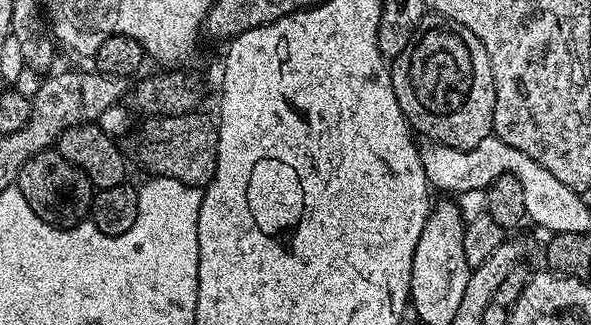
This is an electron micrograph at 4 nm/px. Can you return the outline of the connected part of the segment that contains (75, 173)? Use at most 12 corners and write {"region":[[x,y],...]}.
{"region":[[58,150],[31,155],[17,188],[54,227],[88,218],[91,183]]}

